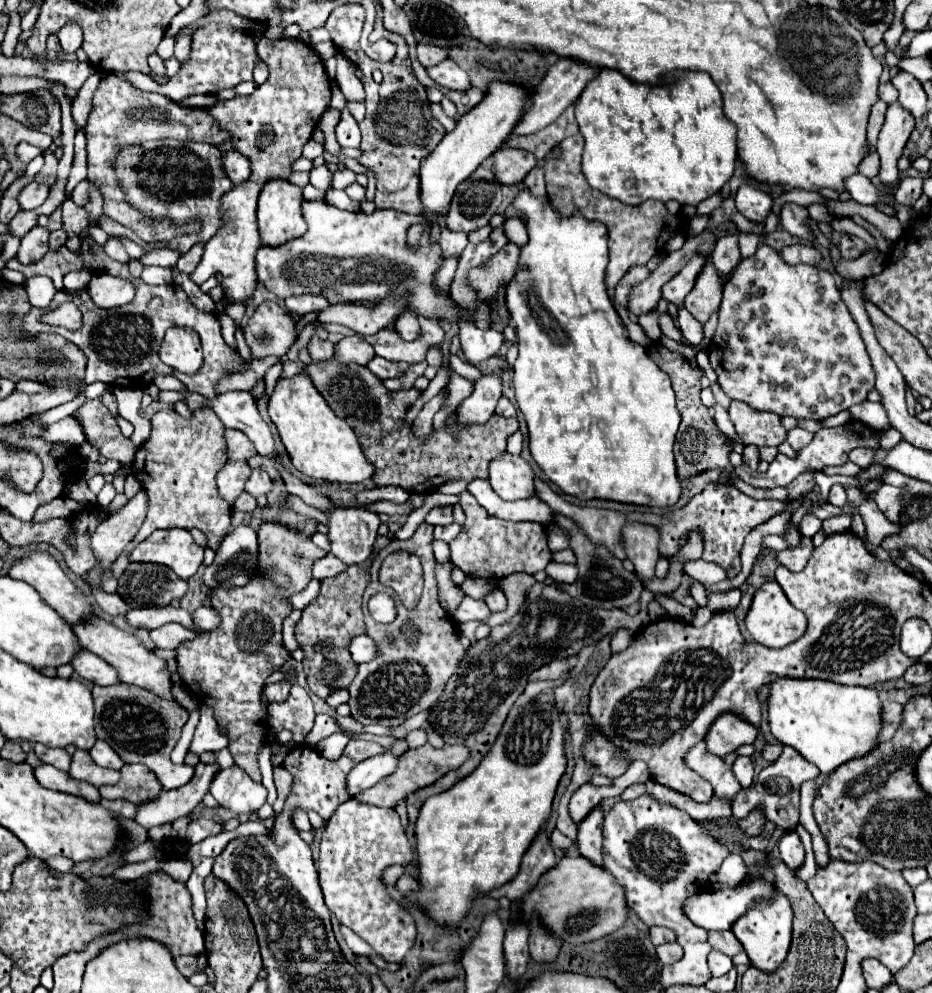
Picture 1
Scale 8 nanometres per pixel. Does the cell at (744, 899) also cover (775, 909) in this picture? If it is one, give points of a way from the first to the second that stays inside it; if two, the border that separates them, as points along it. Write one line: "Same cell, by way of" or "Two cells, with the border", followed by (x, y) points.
Two cells, with the border (740, 919), (740, 916), (743, 916), (748, 910), (755, 907), (755, 903), (758, 900), (770, 901), (775, 893), (775, 889)

